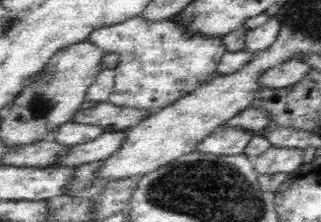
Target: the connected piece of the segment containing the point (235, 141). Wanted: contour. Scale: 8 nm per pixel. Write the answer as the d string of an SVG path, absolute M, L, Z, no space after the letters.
M214 128L195 144L194 153L213 155L239 155L253 133L232 128Z

